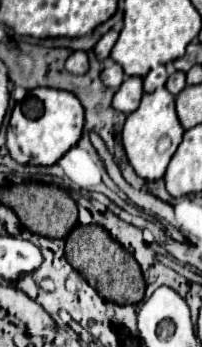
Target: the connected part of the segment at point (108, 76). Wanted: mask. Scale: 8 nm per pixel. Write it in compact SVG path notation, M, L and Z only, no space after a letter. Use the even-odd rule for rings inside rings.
M115 63L115 65L103 69L101 79L103 79L103 83L105 83L107 87L111 87L111 89L119 89L119 85L121 85L123 79L125 79L125 75L123 75L123 69Z

